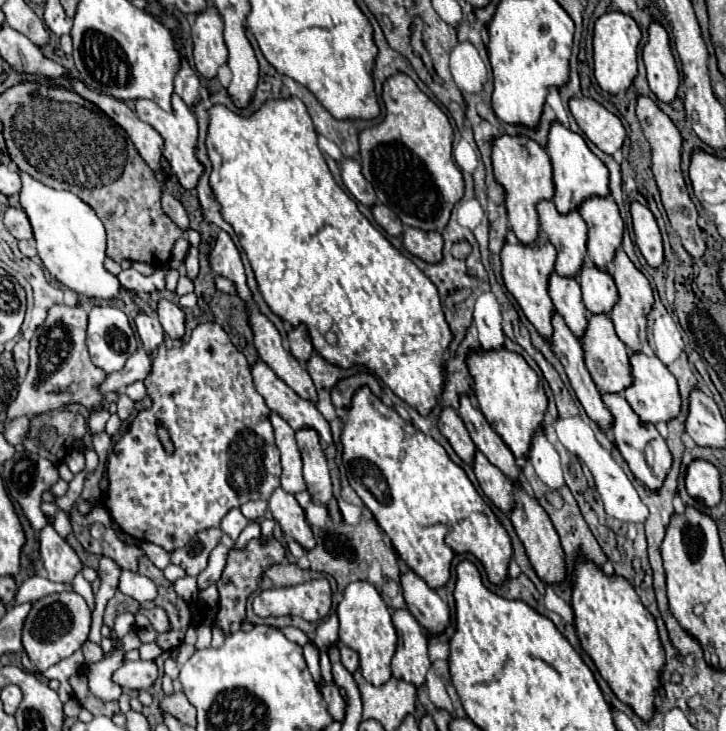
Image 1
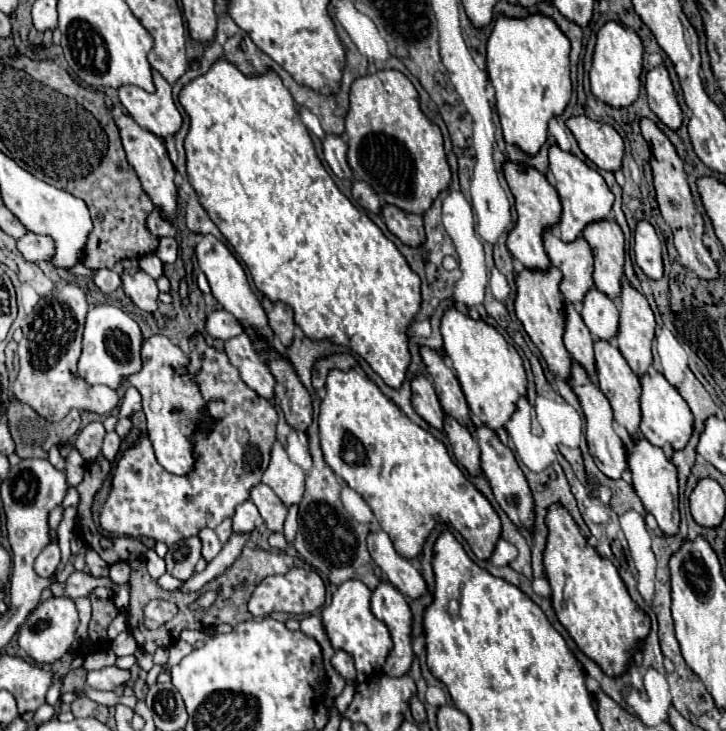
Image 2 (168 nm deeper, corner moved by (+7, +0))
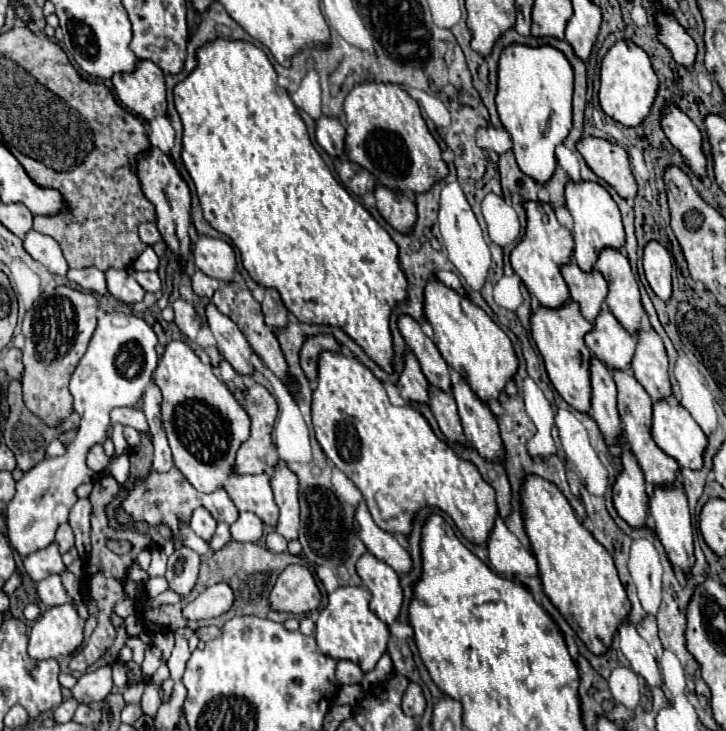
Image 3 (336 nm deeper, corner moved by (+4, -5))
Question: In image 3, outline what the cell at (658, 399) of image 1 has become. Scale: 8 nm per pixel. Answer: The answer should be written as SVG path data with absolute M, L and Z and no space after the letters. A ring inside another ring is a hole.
M660 400L654 406L654 418L652 418L652 436L654 442L674 460L678 460L678 464L682 468L690 468L690 470L700 470L704 466L704 450L708 446L708 438L702 432L702 428L694 422L694 418L690 416L690 412L676 404L676 402L666 402Z

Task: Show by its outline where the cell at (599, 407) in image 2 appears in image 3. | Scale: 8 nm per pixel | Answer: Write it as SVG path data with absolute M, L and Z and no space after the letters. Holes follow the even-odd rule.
M622 438L624 454L622 454L622 472L614 482L614 508L622 520L626 520L632 528L648 528L648 492L642 470L626 448L626 440Z

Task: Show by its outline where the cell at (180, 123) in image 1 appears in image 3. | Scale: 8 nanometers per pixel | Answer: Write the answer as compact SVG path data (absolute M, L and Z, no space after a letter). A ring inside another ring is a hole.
M138 60L138 66L130 74L114 74L114 90L122 104L144 120L158 115L166 116L166 86L164 72L150 60ZM159 106L159 113L156 107Z

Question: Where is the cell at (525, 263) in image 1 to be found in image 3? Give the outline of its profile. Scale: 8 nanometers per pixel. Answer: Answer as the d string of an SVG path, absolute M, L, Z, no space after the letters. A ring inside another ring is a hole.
M572 300L556 310L540 306L538 312L532 312L530 322L532 322L532 338L544 358L552 386L572 408L586 414L590 410L590 396L592 396L592 386L590 386L592 354L584 344L584 336L592 330L592 324L586 322L586 318L580 314L578 304Z

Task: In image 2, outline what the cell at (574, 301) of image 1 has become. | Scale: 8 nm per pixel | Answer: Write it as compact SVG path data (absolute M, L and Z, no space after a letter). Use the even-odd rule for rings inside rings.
M571 303L563 307L563 313L567 313L567 329L563 335L565 349L571 353L571 357L581 363L589 375L595 373L595 359L593 359L593 337L587 325L583 325L583 319L575 311Z

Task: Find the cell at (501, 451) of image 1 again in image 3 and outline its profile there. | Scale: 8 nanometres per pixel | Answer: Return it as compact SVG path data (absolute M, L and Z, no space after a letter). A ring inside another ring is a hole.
M400 314L398 316L398 330L404 336L408 348L416 354L422 374L426 376L426 380L432 386L438 386L444 392L450 392L450 372L448 372L448 364L444 362L442 354L438 352L436 344L422 332L420 324L408 316L408 314Z

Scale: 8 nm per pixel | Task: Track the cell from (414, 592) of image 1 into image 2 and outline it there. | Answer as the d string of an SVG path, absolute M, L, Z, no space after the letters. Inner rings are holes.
M369 533L367 545L373 561L381 567L381 571L395 585L395 589L399 589L409 599L419 599L427 593L425 579L409 561L397 555L387 533Z

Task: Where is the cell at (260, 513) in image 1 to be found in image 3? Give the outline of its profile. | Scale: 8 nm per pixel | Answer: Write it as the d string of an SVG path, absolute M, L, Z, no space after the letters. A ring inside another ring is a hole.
M240 512L238 520L230 526L230 534L236 542L258 542L262 538L262 520L252 512Z

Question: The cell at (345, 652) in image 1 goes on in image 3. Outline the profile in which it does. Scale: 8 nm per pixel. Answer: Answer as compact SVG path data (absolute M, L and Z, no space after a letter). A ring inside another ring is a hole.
M340 660L336 666L336 678L340 684L360 684L364 678L364 672L358 664L350 660Z

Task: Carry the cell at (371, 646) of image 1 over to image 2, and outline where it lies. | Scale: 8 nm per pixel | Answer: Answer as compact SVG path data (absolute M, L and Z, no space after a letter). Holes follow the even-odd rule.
M351 579L339 585L337 593L331 599L331 605L323 609L321 617L333 649L343 649L353 655L359 683L371 677L371 673L379 673L383 669L387 653L391 653L391 635L387 625L383 625L383 621L379 621L371 613L371 591L365 583L361 583L359 579Z

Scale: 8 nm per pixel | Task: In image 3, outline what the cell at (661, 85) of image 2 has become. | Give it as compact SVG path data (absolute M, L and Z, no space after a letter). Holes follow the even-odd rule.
M666 104L662 114L662 130L670 144L682 154L688 168L700 178L706 178L706 154L702 152L702 134L696 124L676 106Z

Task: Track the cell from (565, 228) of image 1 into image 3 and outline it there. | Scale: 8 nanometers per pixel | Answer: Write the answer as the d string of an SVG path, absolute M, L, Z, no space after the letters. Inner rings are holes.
M568 264L562 268L562 276L570 288L570 296L574 302L578 302L582 316L594 324L596 316L602 312L602 304L608 294L608 284L604 276L598 270L592 270L590 274L578 270L578 266Z

